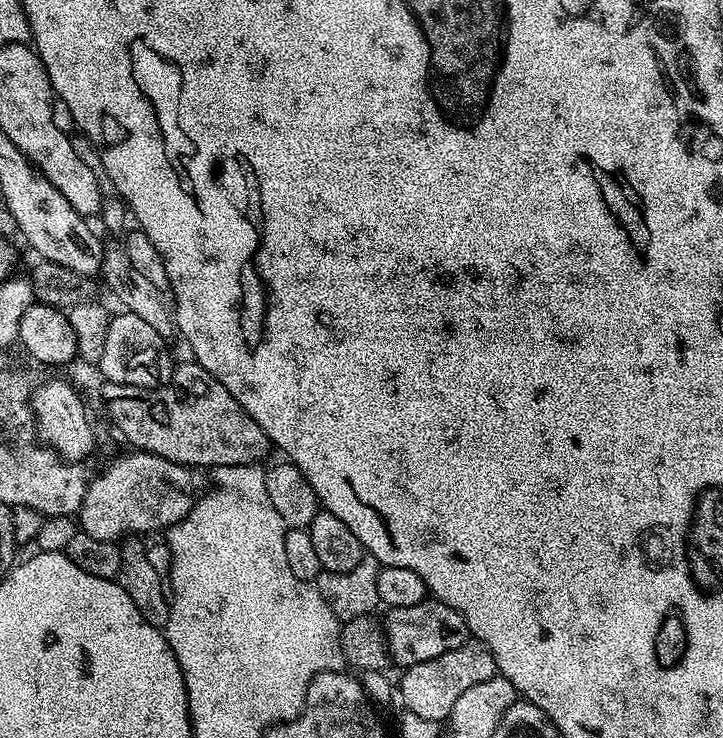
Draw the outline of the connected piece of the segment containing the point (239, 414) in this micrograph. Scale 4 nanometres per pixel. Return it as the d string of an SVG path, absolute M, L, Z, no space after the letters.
M195 362L177 363L172 370L172 379L161 388L143 388L142 386L126 386L125 384L105 383L104 404L116 423L116 428L132 443L133 449L149 452L155 456L166 458L175 464L183 464L193 470L211 470L222 466L242 466L243 464L260 464L263 456L270 449L268 436L238 406L234 394L222 386L204 367Z

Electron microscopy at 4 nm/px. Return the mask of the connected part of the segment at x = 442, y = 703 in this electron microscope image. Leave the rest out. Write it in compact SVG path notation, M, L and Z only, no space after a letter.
M469 638L462 646L454 650L446 650L446 654L438 654L438 658L430 658L430 662L418 662L414 666L401 671L398 680L398 696L404 699L403 707L407 711L418 714L418 718L447 721L450 710L454 710L454 702L470 686L478 686L478 682L490 682L490 678L498 675L494 654L479 640Z

